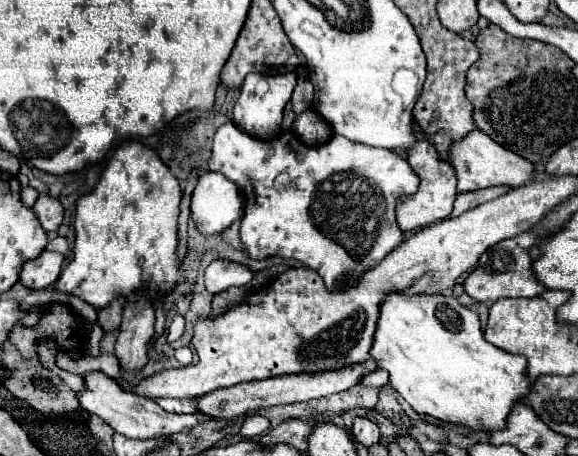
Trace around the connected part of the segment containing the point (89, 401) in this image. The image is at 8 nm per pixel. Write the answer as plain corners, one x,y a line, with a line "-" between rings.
86,372
82,374
84,378
84,390
76,392
78,404
88,410
90,414
100,416
102,420
106,420
106,424
110,424
116,432
128,436
128,438
138,438
138,440
146,440
146,438
154,438
154,436
170,436
174,432
180,430
190,430
194,428
198,422
202,422
204,418
198,414
168,414
164,412
156,402
144,398
144,396
134,396
134,392
126,392
118,386
118,382
114,378
110,378
104,372

